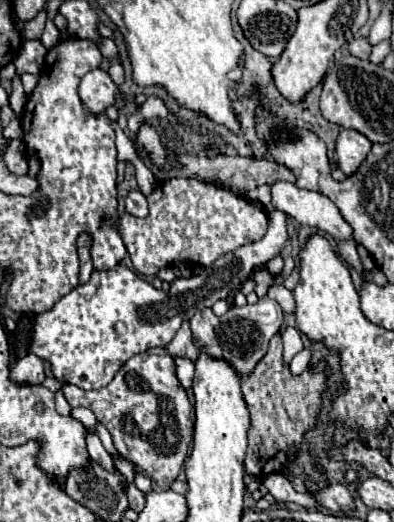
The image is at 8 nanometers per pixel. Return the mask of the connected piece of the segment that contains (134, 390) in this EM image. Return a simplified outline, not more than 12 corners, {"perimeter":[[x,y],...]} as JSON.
{"perimeter":[[166,347],[102,389],[62,385],[158,487],[178,477],[194,423]]}

